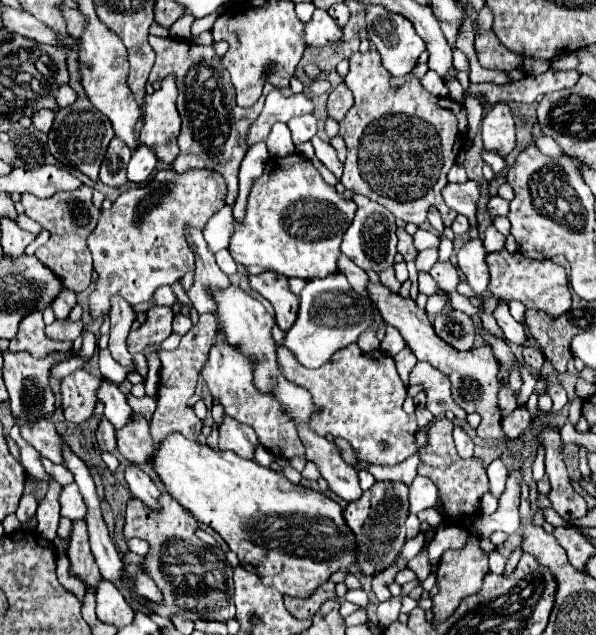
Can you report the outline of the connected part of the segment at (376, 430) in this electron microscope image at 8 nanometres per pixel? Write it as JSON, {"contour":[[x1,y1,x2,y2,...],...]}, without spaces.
{"contour":[[349,344,347,348,337,350,321,368,309,370,291,360,291,352,285,346,277,348,281,374,289,382,309,390,313,396,317,410,311,416,309,428,319,436,345,438,357,450,359,460,387,466,401,464,417,450,417,422,415,416,407,416,403,412,407,390,393,360,380,350,365,354,357,344]]}

